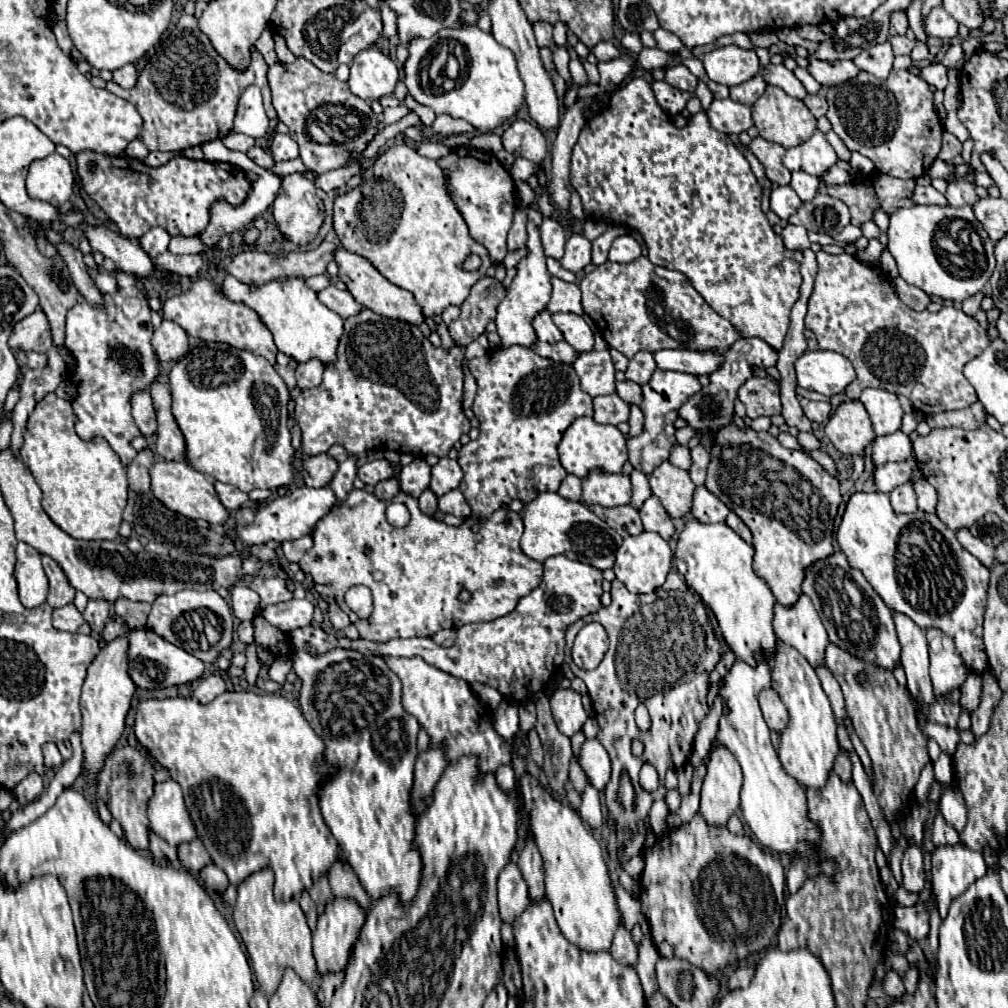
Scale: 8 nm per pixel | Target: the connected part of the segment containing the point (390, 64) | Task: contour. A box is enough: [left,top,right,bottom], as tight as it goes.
[349,48,397,100]

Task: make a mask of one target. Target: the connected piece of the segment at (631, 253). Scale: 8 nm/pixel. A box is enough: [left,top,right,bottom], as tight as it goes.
[609,234,641,262]

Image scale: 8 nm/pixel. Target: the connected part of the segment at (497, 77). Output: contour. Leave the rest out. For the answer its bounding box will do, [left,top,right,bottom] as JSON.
[405,26,525,132]

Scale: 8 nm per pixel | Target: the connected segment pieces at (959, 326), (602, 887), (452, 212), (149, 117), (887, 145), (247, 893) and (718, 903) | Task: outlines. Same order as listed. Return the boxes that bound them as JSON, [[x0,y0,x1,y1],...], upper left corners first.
[[805,250,989,414],[519,774,621,952],[333,144,493,318],[107,14,277,152],[827,70,943,178],[233,868,315,996],[641,812,785,972]]

